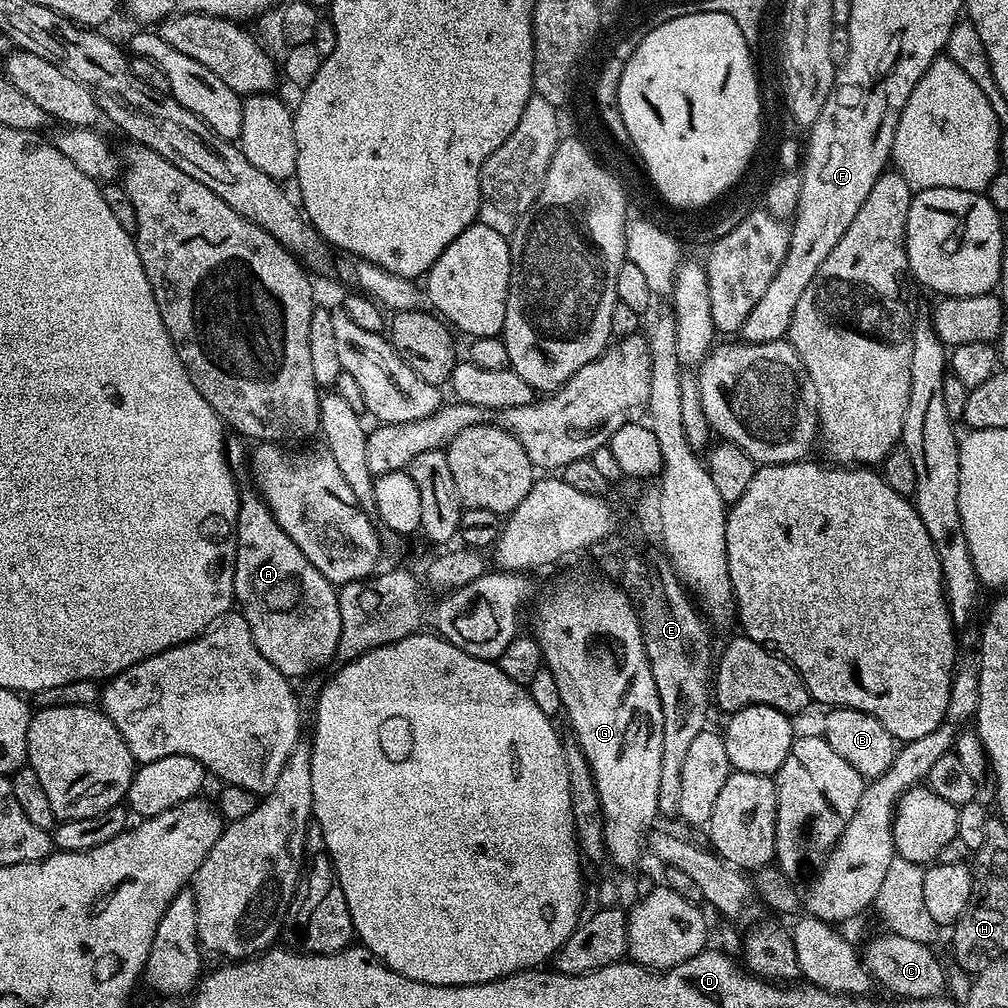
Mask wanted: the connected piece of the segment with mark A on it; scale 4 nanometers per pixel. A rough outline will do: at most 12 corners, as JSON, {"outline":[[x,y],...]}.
{"outline":[[240,492],[232,590],[284,676],[336,655],[337,589]]}

